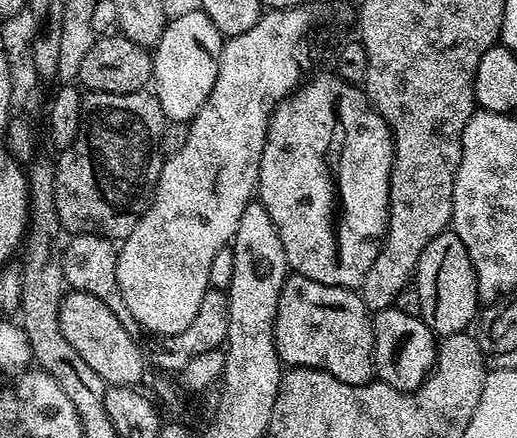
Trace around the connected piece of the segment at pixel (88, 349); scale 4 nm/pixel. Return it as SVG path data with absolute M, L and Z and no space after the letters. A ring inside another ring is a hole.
M84 290L64 293L59 306L59 322L65 339L108 386L138 387L143 378L143 354L134 342L132 331L123 326L122 317L97 296ZM116 314L116 315L115 315Z

